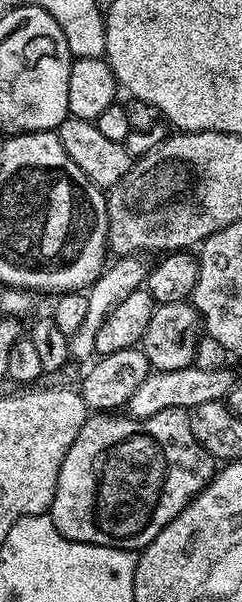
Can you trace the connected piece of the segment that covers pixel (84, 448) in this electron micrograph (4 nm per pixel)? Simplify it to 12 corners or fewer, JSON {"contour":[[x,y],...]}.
{"contour":[[185,409],[87,416],[48,515],[141,551],[211,481]]}

